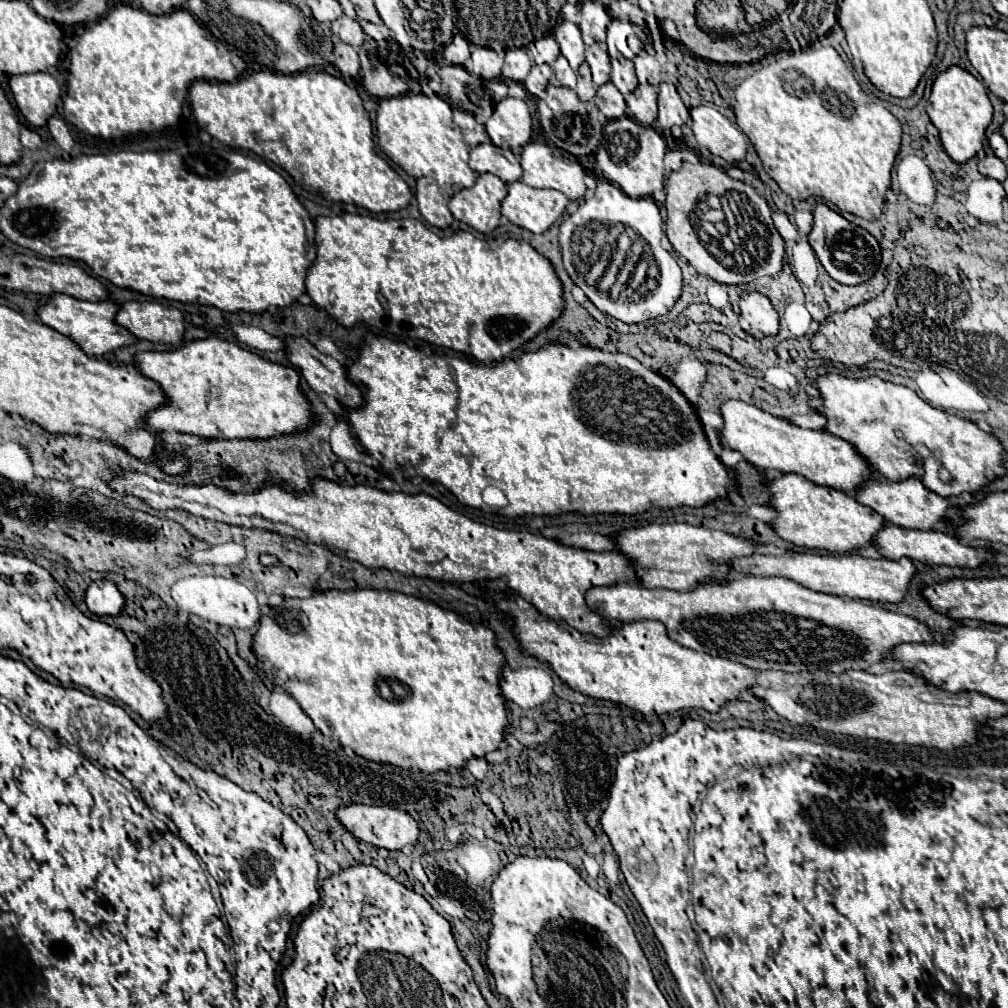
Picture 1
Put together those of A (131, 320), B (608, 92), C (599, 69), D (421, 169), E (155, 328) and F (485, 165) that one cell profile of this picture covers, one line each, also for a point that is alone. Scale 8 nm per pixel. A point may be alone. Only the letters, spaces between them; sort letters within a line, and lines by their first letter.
A E
B
C
D
F

